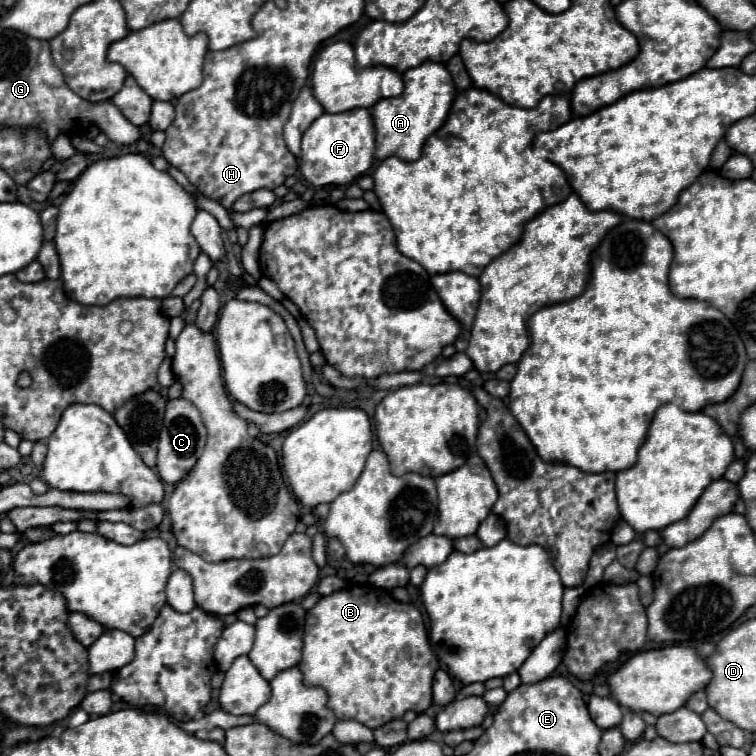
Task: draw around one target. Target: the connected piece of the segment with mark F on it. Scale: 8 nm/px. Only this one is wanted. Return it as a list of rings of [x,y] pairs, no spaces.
[[[355,108],[339,114],[319,116],[303,134],[301,146],[301,174],[317,188],[347,186],[355,182],[373,166],[375,126],[369,108]]]

